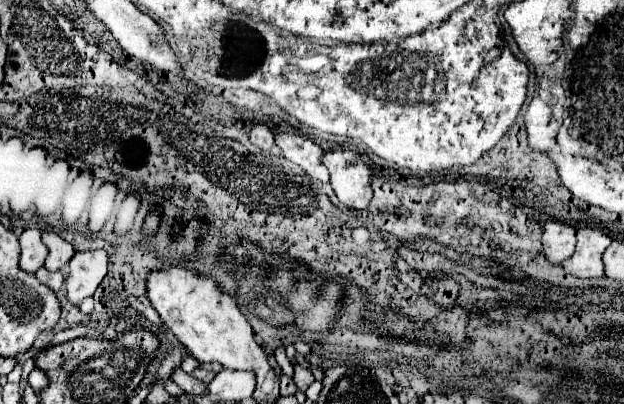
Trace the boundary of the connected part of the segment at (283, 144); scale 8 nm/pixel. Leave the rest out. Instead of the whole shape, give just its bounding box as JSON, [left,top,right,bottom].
[274,131,328,183]

